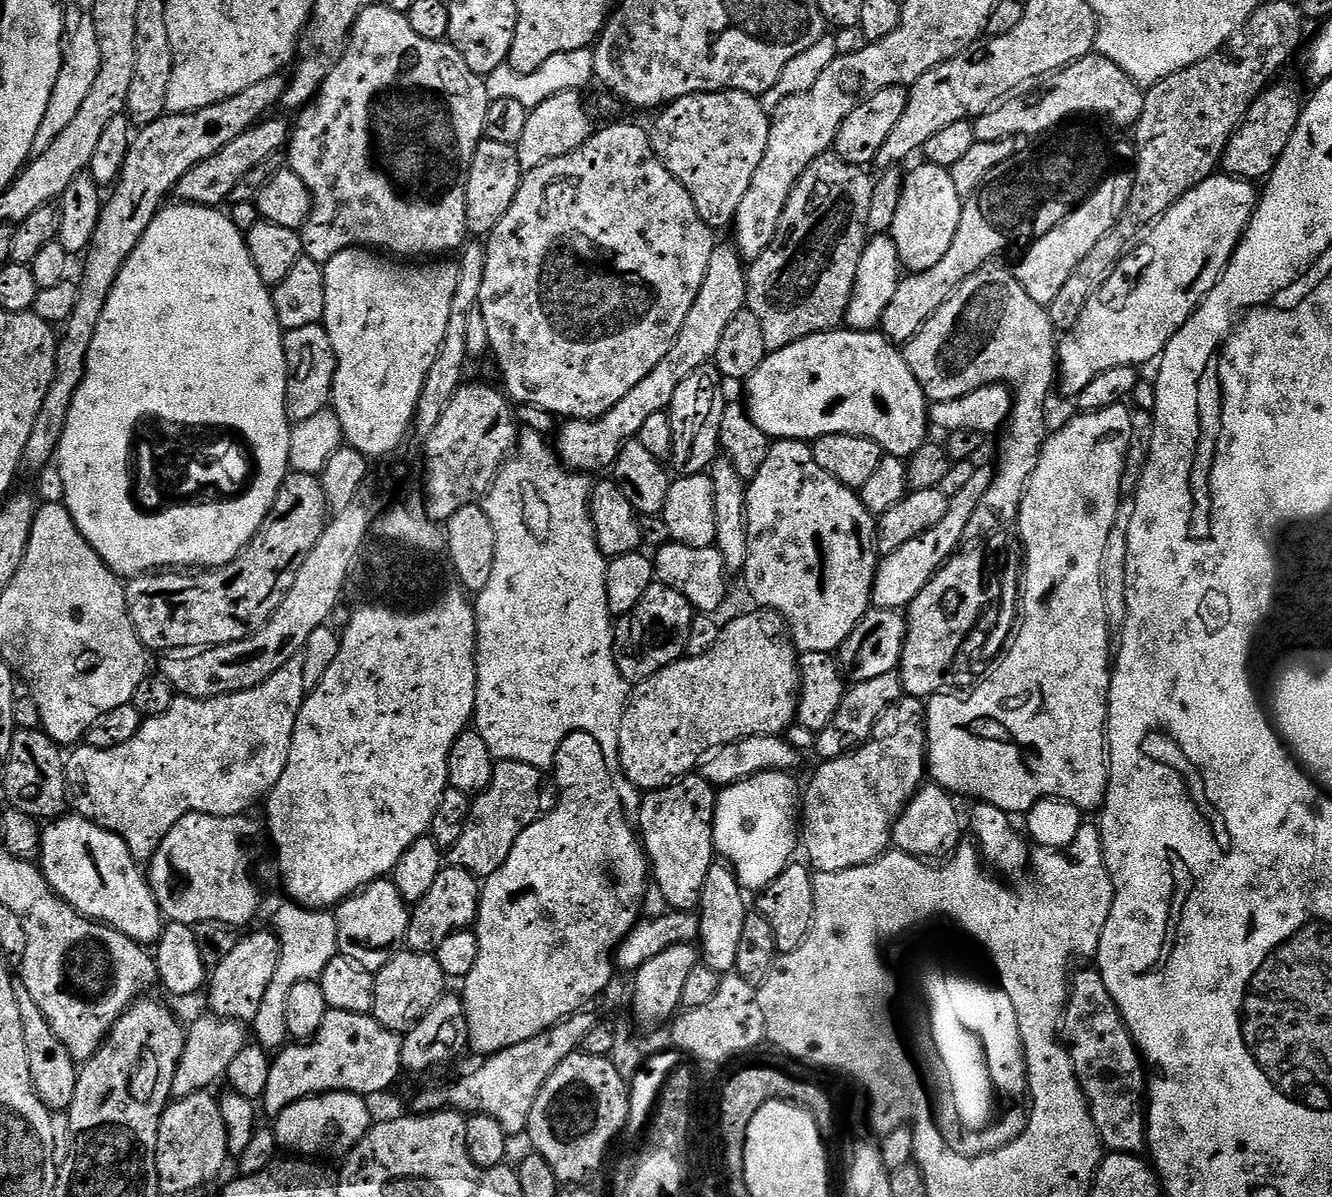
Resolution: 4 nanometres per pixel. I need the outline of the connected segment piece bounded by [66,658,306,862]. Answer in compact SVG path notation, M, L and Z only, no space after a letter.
M300 658L286 662L286 666L282 666L273 676L266 678L266 682L262 682L257 688L251 688L245 692L235 692L229 696L215 696L209 700L192 700L188 696L177 695L174 706L170 706L170 710L166 710L166 714L147 717L144 725L138 730L138 734L134 734L134 738L130 738L130 742L126 742L122 746L114 746L110 750L98 750L87 746L73 747L71 749L72 756L70 752L66 760L66 784L70 789L75 811L81 816L87 816L98 826L121 836L128 843L128 848L137 862L151 860L152 855L158 850L162 838L166 838L166 834L178 822L178 818L182 818L186 814L201 812L211 816L245 815L249 811L248 807L255 800L263 801L267 797L272 787L278 782L278 778L282 778L282 770L288 764L290 746L294 738L294 726L298 722L298 714L302 710L306 695L302 678L303 665L304 661Z

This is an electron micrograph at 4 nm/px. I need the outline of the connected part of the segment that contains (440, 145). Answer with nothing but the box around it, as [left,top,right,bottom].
[286,2,490,265]

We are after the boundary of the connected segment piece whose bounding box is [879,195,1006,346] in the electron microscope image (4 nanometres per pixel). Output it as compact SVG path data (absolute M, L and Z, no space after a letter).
M967 197L950 249L946 250L937 265L930 266L930 270L901 279L898 290L894 290L894 299L890 301L890 306L886 306L886 314L882 314L879 331L897 346L907 344L914 338L914 334L918 334L918 330L922 330L925 322L960 289L966 278L996 258L995 255L1004 246L1004 240L1006 244L1005 233L994 229L982 217L979 197Z

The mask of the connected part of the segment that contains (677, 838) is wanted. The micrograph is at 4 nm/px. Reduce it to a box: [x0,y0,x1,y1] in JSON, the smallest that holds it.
[638,774,717,912]

